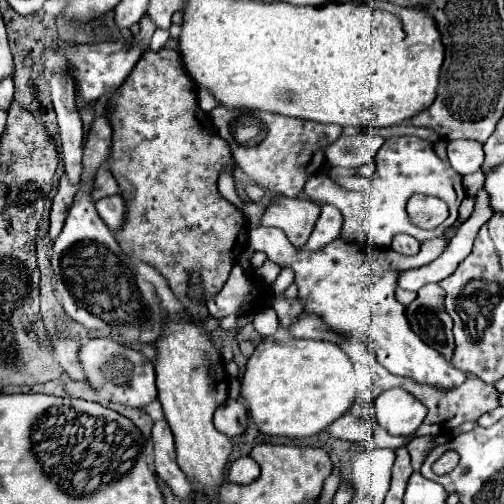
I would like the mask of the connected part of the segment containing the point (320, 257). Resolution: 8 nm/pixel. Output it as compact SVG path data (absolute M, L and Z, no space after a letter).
M264 226L250 230L248 244L254 251L264 252L278 266L294 270L294 284L298 286L306 314L320 316L338 334L360 336L388 372L440 388L454 388L466 380L462 370L456 370L442 354L416 338L406 320L406 306L396 300L400 270L412 270L438 258L448 244L446 234L424 242L416 256L402 256L392 248L366 248L364 244L344 242L340 238L316 252L306 252L292 246L282 230Z

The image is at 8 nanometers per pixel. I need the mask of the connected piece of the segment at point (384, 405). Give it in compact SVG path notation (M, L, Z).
M390 388L378 396L376 412L378 424L388 434L412 438L416 428L424 422L428 408L418 398L412 398L412 394L406 390Z

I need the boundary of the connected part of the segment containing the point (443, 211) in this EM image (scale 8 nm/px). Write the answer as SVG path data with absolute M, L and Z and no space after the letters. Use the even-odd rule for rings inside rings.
M414 194L406 205L412 223L419 228L431 230L448 218L448 207L440 198Z

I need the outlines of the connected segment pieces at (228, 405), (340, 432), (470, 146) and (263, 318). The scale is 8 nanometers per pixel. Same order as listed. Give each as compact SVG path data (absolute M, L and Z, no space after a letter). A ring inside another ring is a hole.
M226 400L222 406L216 408L214 412L214 426L226 436L238 436L246 430L248 426L248 414L242 402L238 400Z
M346 412L342 418L338 418L336 422L332 422L326 432L332 436L332 438L338 438L338 440L350 440L350 442L366 442L370 440L370 426L356 420L350 412Z
M450 140L448 142L448 160L458 174L462 174L462 176L472 174L472 172L480 170L480 166L484 162L482 144L472 142L472 140Z
M272 308L258 312L252 322L254 322L256 332L260 332L260 336L264 336L264 338L274 336L276 330L278 330L278 326L280 326L280 324L278 324L278 318L276 318L276 312L274 312Z

